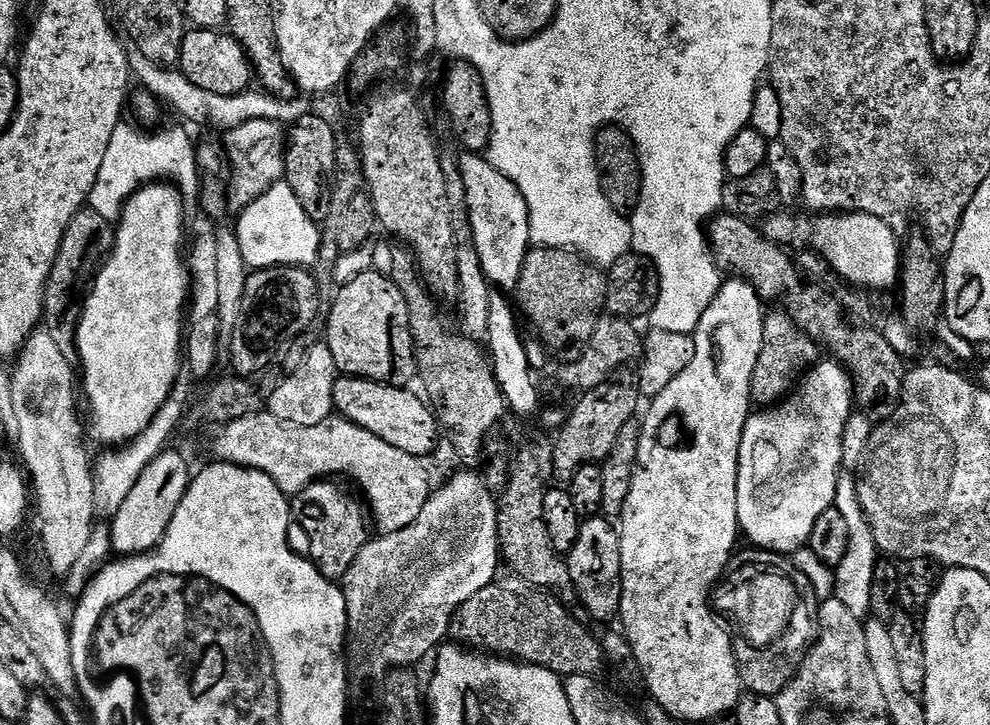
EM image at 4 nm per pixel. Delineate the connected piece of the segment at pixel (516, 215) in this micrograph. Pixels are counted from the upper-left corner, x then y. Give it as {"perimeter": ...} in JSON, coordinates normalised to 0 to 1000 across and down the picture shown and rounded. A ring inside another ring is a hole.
{"perimeter":[[[466,211],[462,217],[470,259],[470,292],[478,323],[478,337],[487,374],[496,393],[510,404],[518,404],[527,367],[535,346],[534,292],[522,257],[502,228],[484,211]],[[502,393],[502,394],[501,394]]]}

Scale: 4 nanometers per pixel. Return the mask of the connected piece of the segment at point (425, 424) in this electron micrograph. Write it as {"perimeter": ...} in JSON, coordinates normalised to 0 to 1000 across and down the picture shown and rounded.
{"perimeter":[[[344,517],[336,532],[335,561],[346,578],[361,585],[366,593],[373,594],[386,610],[394,610],[394,615],[398,615],[402,623],[432,632],[432,628],[440,618],[440,599],[442,604],[442,583],[439,570],[420,541],[421,548],[408,535],[399,535],[398,531],[392,528],[396,527]]]}

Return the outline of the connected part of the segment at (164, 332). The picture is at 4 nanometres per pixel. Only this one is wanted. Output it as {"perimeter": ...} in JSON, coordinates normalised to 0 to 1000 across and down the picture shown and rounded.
{"perimeter":[[[151,251],[144,258],[138,261],[137,265],[132,266],[132,269],[130,269],[126,276],[129,277],[126,279],[125,288],[123,288],[121,292],[121,310],[119,310],[117,314],[117,332],[115,332],[113,337],[113,349],[111,349],[110,353],[106,356],[105,366],[102,367],[101,377],[98,378],[97,388],[95,388],[93,392],[93,404],[91,404],[90,408],[85,414],[85,426],[83,426],[81,430],[81,443],[76,443],[75,447],[75,481],[77,480],[78,488],[81,490],[81,502],[83,506],[85,506],[85,546],[87,550],[89,550],[89,568],[91,572],[93,572],[93,581],[91,581],[90,585],[89,582],[87,585],[87,596],[89,601],[93,600],[99,611],[107,612],[105,615],[121,615],[124,614],[126,608],[132,610],[137,606],[137,601],[140,600],[140,597],[144,594],[146,589],[148,589],[153,579],[157,577],[157,571],[159,567],[161,567],[162,561],[164,561],[164,559],[169,554],[170,546],[172,545],[176,531],[180,524],[178,523],[178,506],[181,505],[182,497],[184,502],[184,452],[182,458],[182,440],[184,440],[186,436],[186,419],[188,425],[188,415],[192,408],[191,371],[188,368],[187,354],[182,354],[182,334],[186,328],[186,320],[188,326],[188,303],[186,309],[186,287],[184,283],[182,283],[182,279],[184,280],[184,273],[183,269],[179,265],[179,261],[177,258],[171,257],[166,251]]]}

